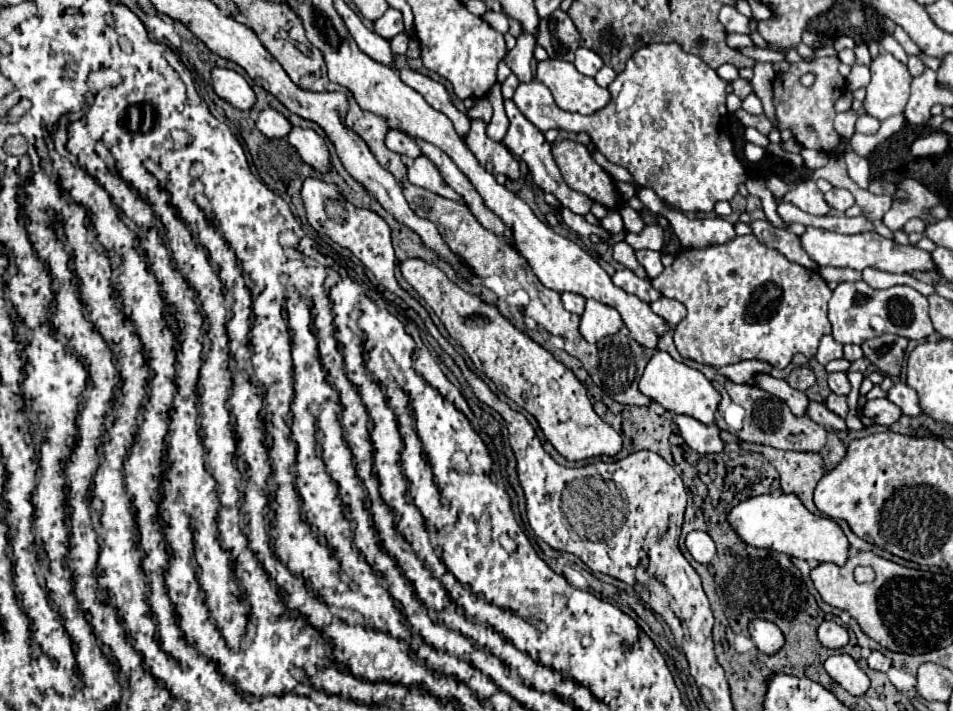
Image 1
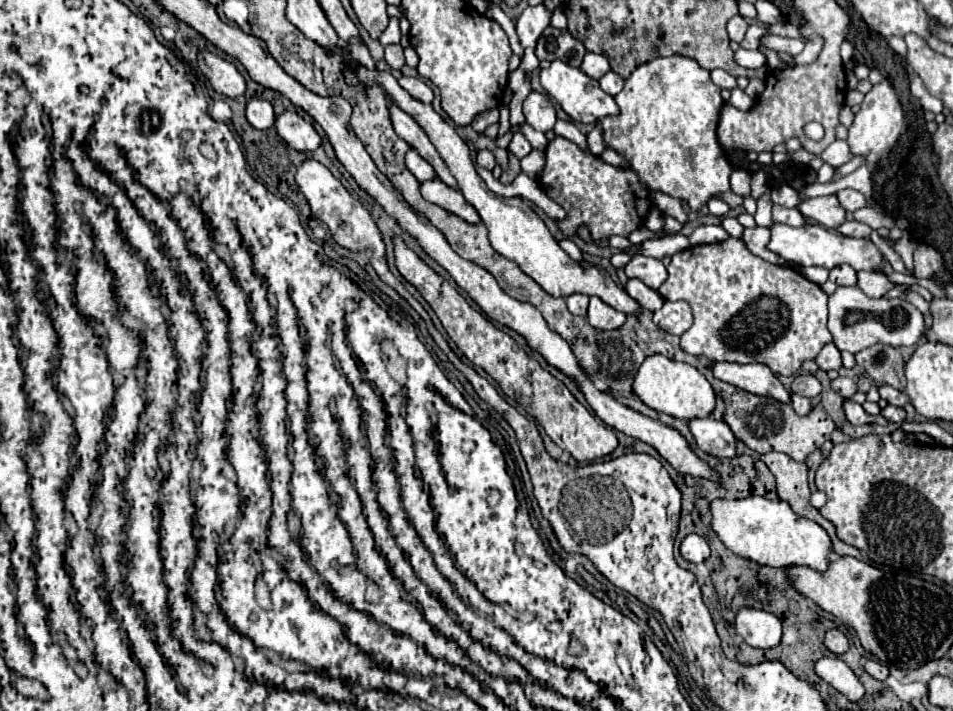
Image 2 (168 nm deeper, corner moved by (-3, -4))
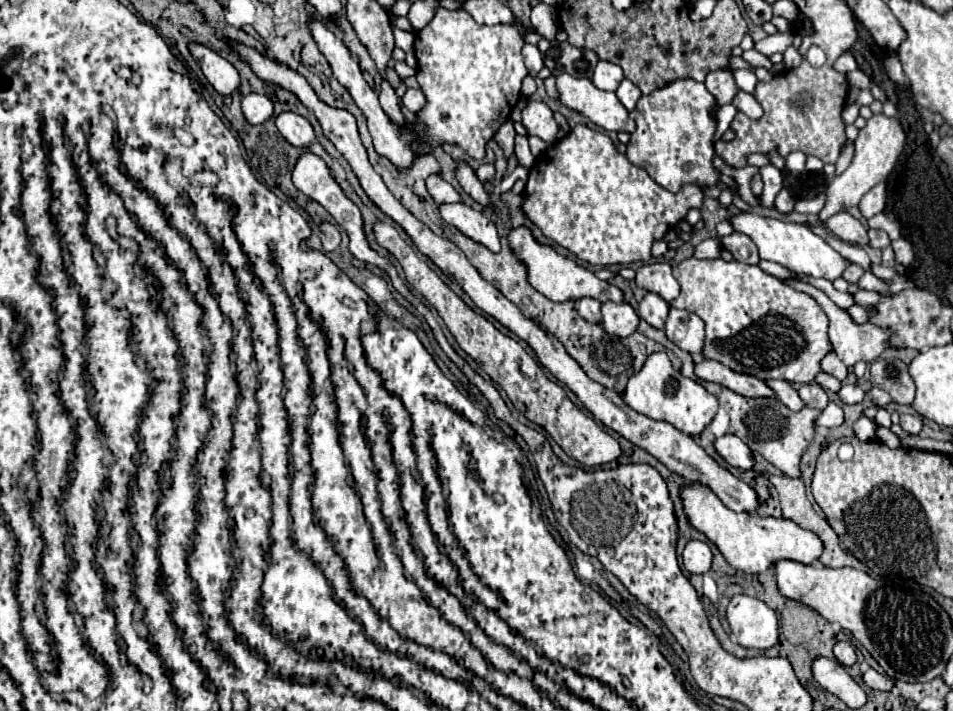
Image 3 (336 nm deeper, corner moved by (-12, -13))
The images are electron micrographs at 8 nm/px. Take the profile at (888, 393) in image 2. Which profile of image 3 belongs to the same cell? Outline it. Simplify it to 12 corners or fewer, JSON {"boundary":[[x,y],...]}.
{"boundary":[[873,386],[867,396],[877,406],[887,406],[891,396]]}

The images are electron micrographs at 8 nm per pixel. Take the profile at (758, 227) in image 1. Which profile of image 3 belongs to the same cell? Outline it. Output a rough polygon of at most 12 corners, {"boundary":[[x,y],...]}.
{"boundary":[[745,234],[721,238],[733,258],[747,264],[759,262],[757,246]]}

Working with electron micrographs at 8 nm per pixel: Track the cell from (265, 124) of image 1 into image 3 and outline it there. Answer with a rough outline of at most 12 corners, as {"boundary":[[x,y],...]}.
{"boundary":[[245,94],[241,108],[251,124],[273,116],[265,94]]}

